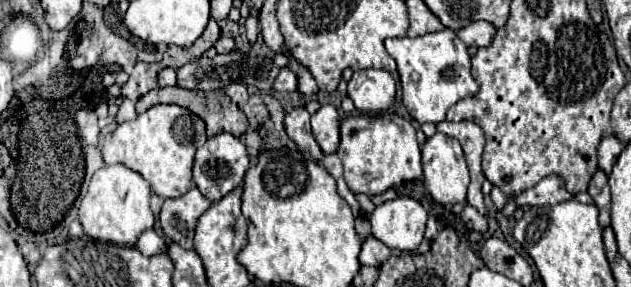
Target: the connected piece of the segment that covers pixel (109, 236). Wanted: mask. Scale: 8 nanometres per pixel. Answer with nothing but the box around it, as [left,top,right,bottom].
[79,163,153,247]

